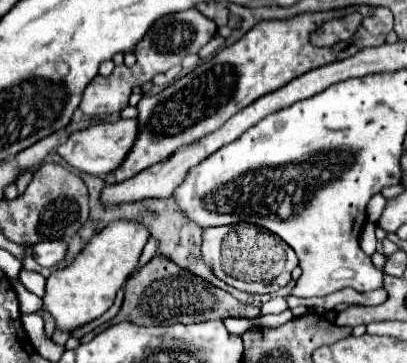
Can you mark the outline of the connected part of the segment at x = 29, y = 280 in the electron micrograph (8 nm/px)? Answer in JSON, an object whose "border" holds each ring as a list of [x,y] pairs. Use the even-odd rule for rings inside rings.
{"border":[[[21,269],[21,271],[19,271],[19,281],[21,281],[27,289],[31,289],[31,293],[35,293],[37,297],[43,297],[43,295],[45,295],[45,277],[43,277],[41,273]]]}

